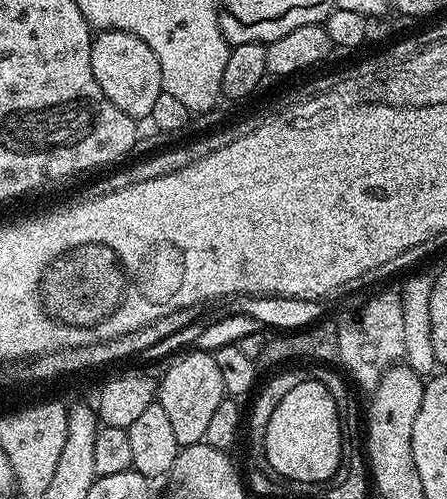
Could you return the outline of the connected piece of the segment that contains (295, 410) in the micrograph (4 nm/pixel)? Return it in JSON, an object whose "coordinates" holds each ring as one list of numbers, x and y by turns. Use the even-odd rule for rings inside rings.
{"coordinates":[[306,380,290,389,277,408,273,409,273,416,269,416,268,427,265,428,263,456,268,467,280,478,288,483,324,482,337,472,339,460,343,457,343,433,339,427,341,421,341,406,335,403,331,390,323,382]]}

